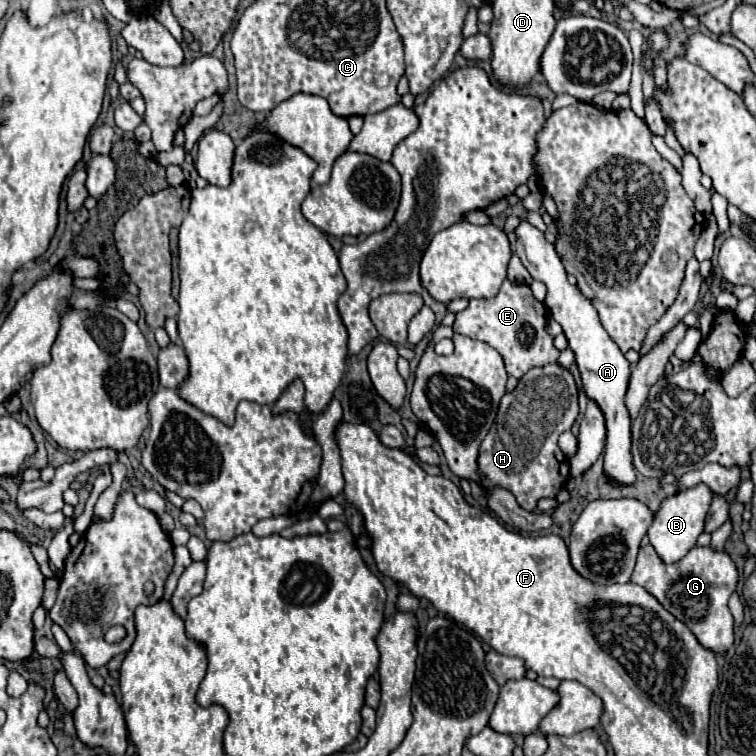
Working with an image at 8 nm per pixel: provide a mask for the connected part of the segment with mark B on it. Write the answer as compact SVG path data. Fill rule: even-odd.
M698 483L696 487L684 489L684 491L674 491L672 495L664 497L660 503L660 509L654 515L654 521L648 529L648 539L652 547L658 551L658 555L664 559L664 563L676 563L690 551L690 547L696 545L698 535L704 531L704 519L706 511L710 509L712 503L712 491L708 485Z

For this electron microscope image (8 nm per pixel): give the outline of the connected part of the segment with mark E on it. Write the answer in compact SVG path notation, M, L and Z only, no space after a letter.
M506 279L498 295L488 299L470 299L468 309L456 315L452 329L460 335L484 341L494 347L502 355L508 375L520 379L534 367L556 363L560 355L558 349L554 349L552 337L546 331L546 321L546 305L532 295L532 289L526 283L512 283Z

